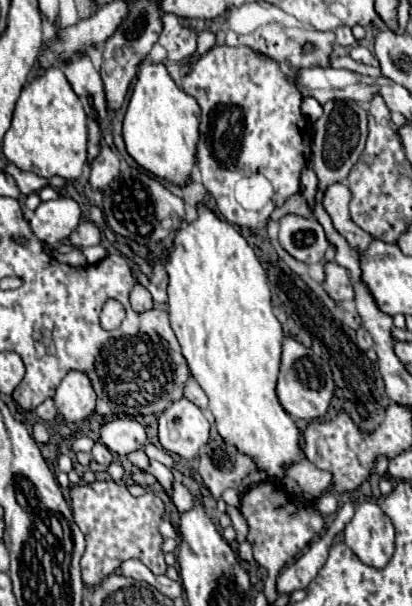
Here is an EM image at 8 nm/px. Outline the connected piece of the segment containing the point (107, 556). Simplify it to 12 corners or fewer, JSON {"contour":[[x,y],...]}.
{"contour":[[115,481],[71,485],[85,533],[83,583],[101,585],[127,559],[163,575],[155,493]]}

